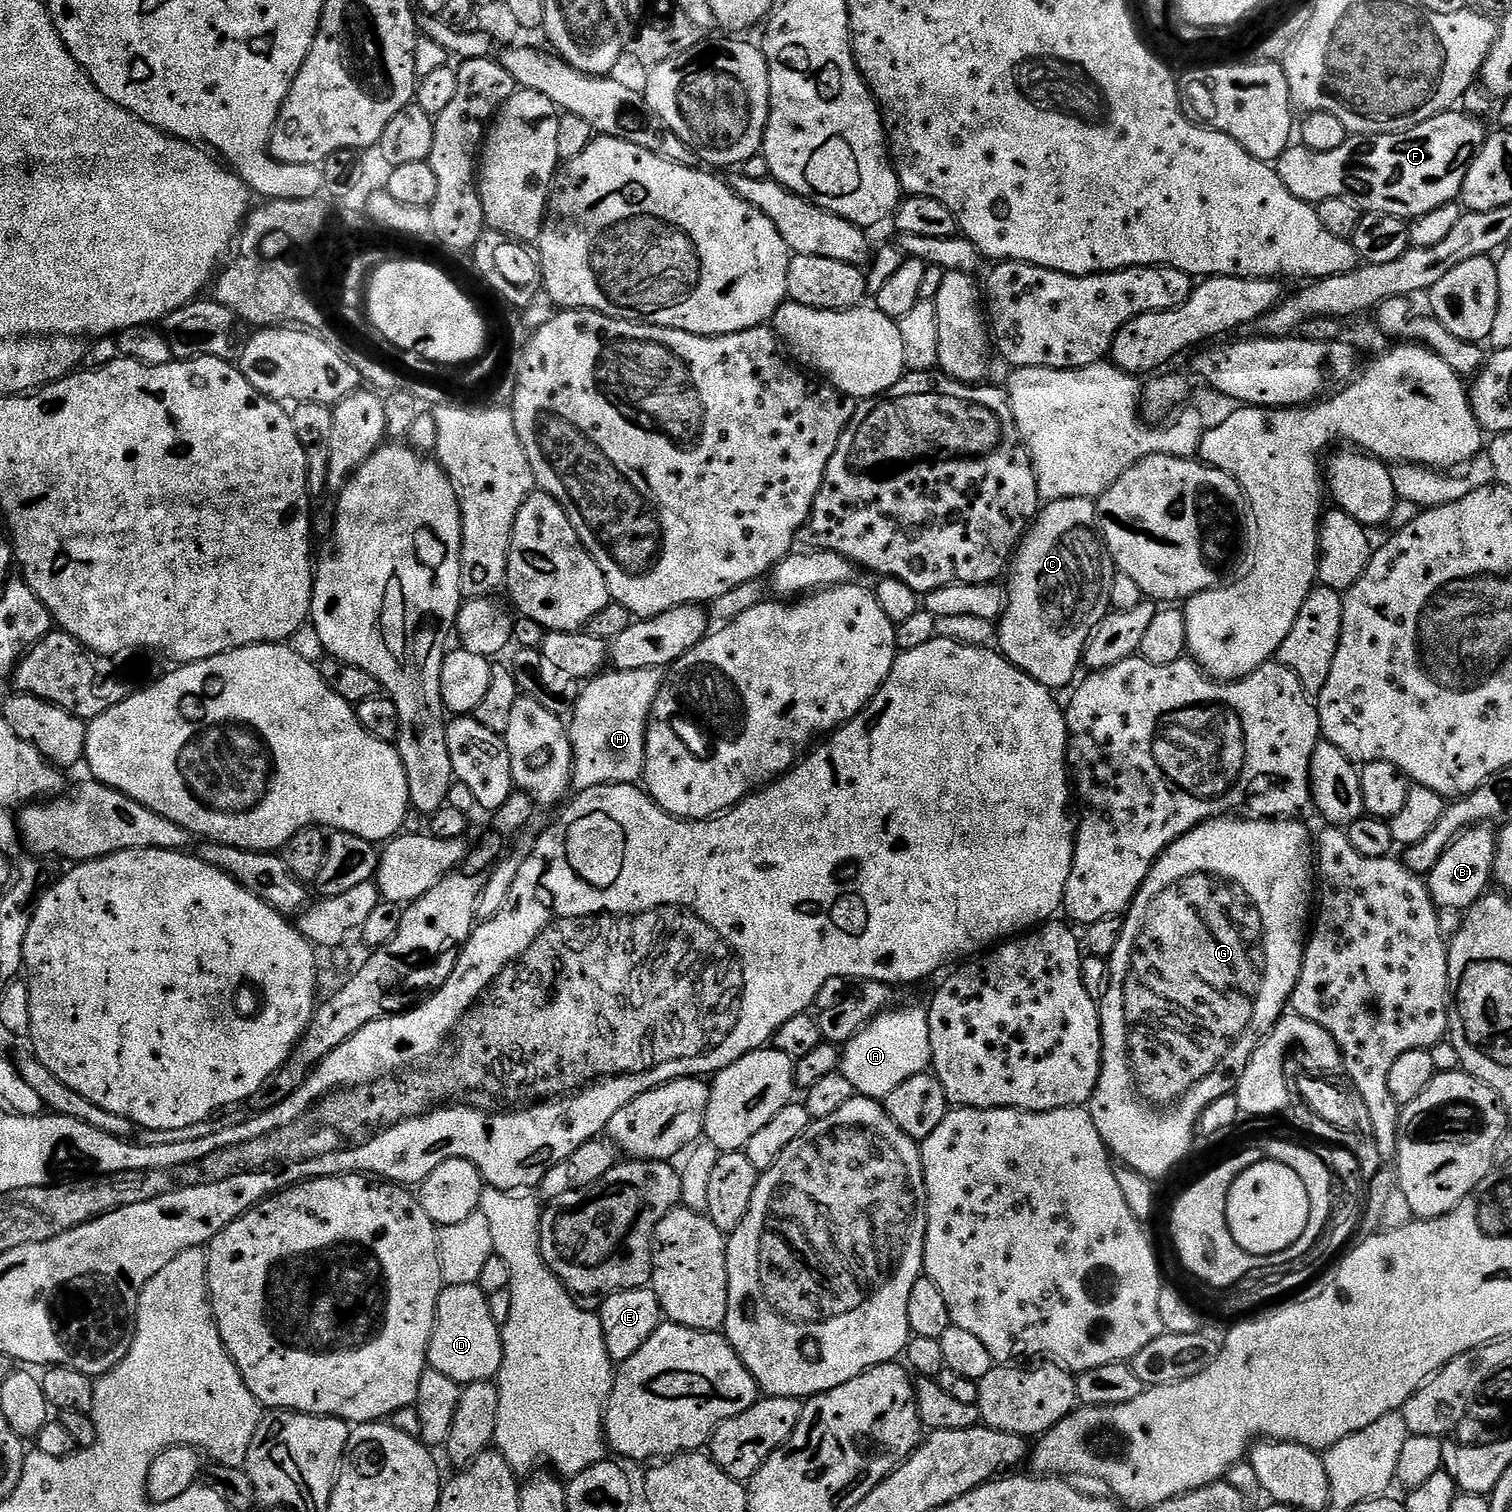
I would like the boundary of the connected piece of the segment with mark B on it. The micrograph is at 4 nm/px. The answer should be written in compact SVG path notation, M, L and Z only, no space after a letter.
M1477 826L1460 833L1456 841L1438 858L1438 866L1428 873L1426 883L1437 909L1467 910L1489 891L1496 871L1498 836L1491 827Z

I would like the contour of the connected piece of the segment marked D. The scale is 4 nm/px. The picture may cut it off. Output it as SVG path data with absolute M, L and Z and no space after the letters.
M450 1284L445 1287L438 1298L436 1307L436 1325L428 1347L428 1368L438 1374L446 1374L458 1385L473 1384L474 1382L495 1381L500 1374L503 1358L503 1338L501 1325L494 1322L490 1314L488 1296L475 1284Z

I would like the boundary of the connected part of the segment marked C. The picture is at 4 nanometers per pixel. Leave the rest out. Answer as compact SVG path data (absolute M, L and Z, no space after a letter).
M1086 498L1047 501L1037 512L1010 564L1004 613L994 632L995 639L1000 639L1000 655L1042 686L1053 690L1067 689L1077 679L1076 671L1081 671L1084 647L1088 645L1092 631L1110 611L1113 575L1110 557L1098 535L1095 503Z

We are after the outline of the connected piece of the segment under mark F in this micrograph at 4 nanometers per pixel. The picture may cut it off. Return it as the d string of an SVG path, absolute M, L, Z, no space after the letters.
M1449 110L1404 132L1384 132L1380 136L1349 135L1342 146L1338 146L1338 150L1315 152L1303 146L1290 146L1275 161L1274 167L1286 190L1307 204L1315 206L1326 198L1342 198L1365 213L1390 214L1399 220L1411 222L1417 216L1430 214L1430 210L1438 210L1438 206L1460 200L1468 164L1486 139L1486 131L1480 124L1483 123L1477 117L1463 110Z

